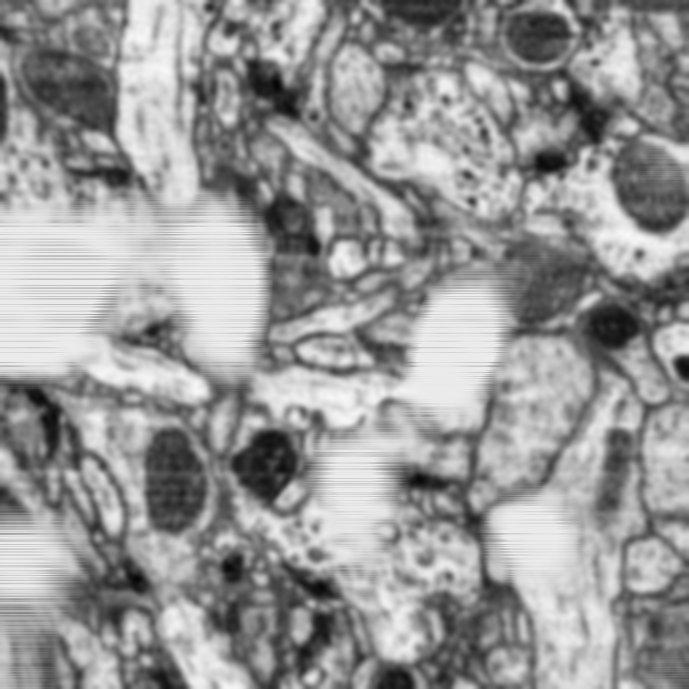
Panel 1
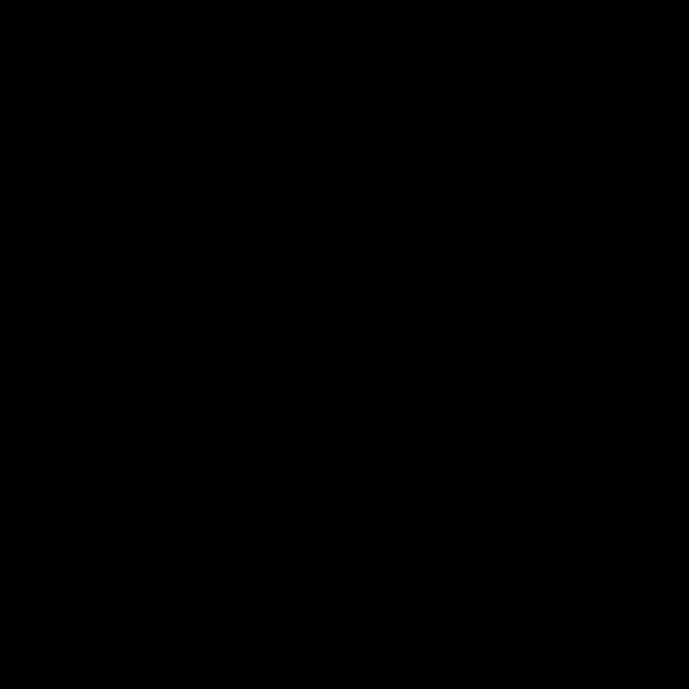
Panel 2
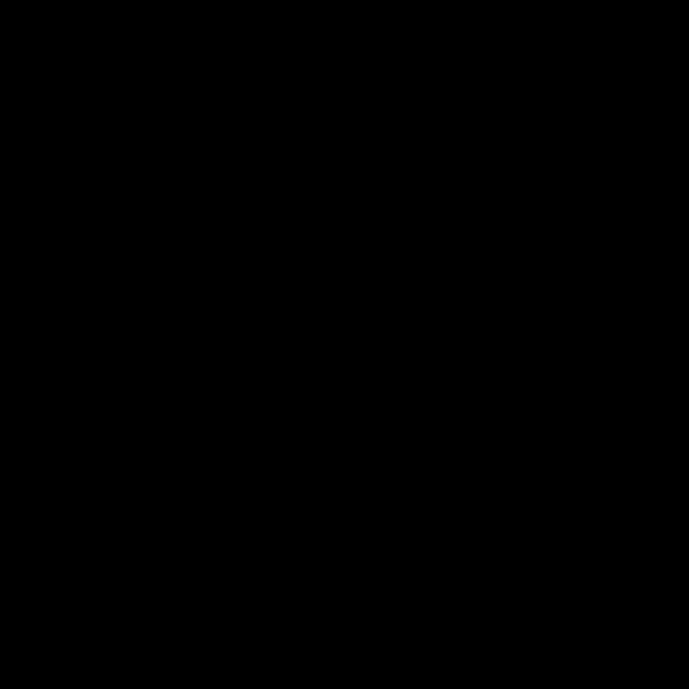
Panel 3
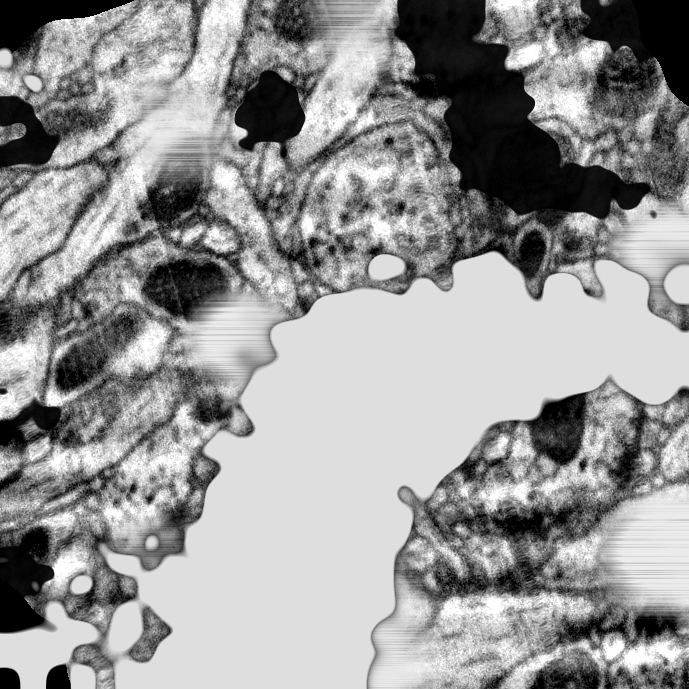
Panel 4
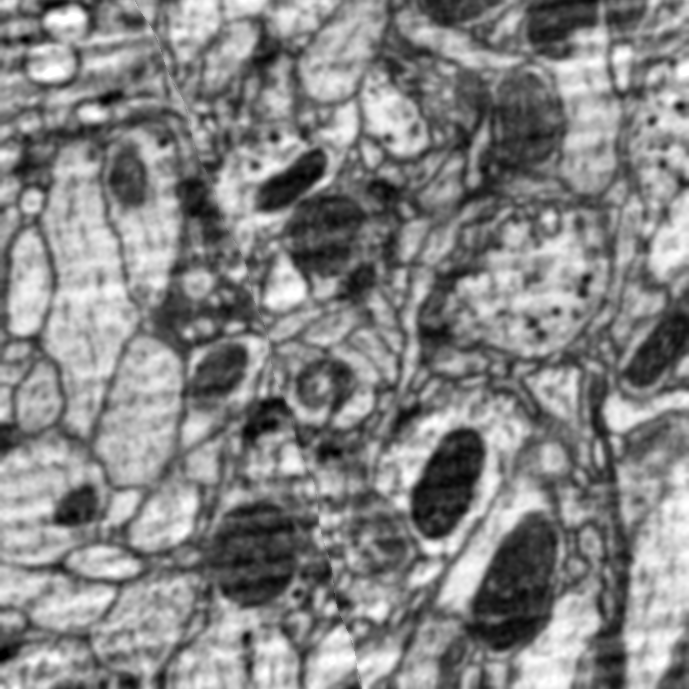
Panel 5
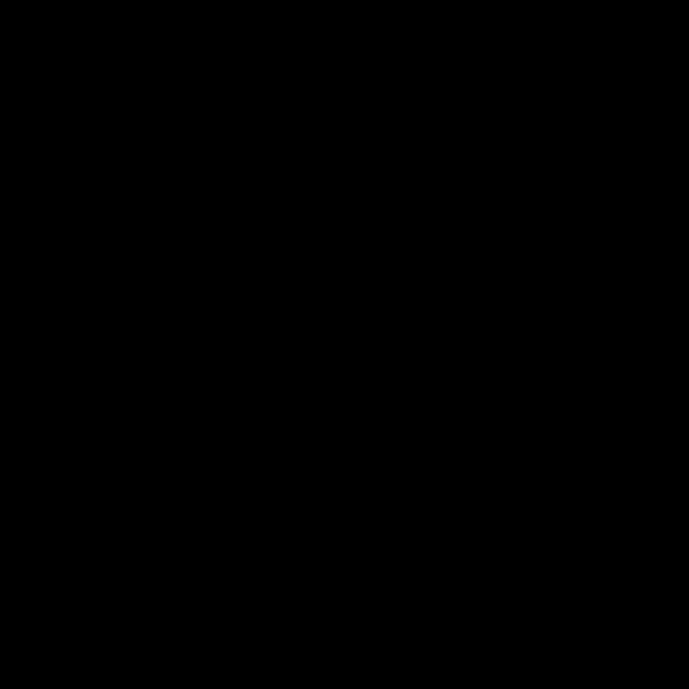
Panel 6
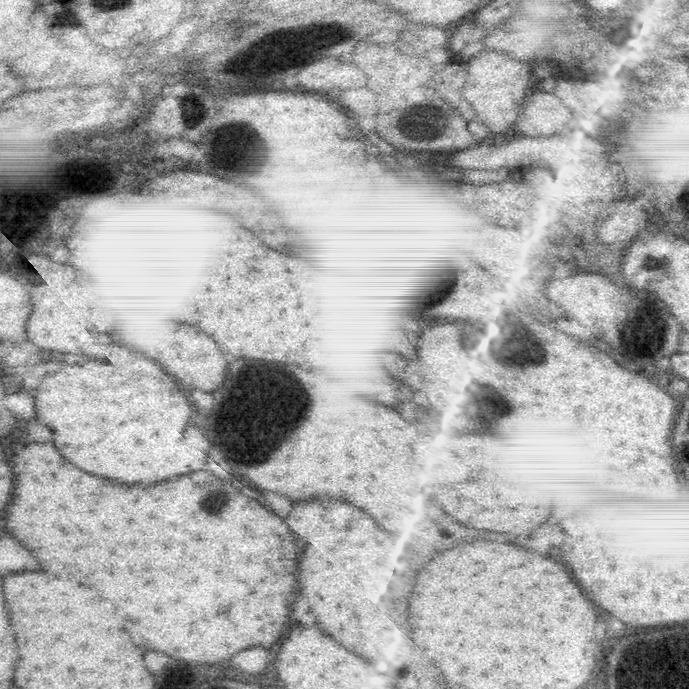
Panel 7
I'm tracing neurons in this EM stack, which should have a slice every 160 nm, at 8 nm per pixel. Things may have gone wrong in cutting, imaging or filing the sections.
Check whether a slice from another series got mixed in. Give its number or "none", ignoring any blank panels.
7

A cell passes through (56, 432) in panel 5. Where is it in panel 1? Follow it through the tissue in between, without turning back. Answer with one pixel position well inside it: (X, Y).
(682, 459)

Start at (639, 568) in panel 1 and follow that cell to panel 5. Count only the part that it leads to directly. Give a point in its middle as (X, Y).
(52, 601)

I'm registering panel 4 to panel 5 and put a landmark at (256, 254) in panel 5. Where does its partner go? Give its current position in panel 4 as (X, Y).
(508, 463)

